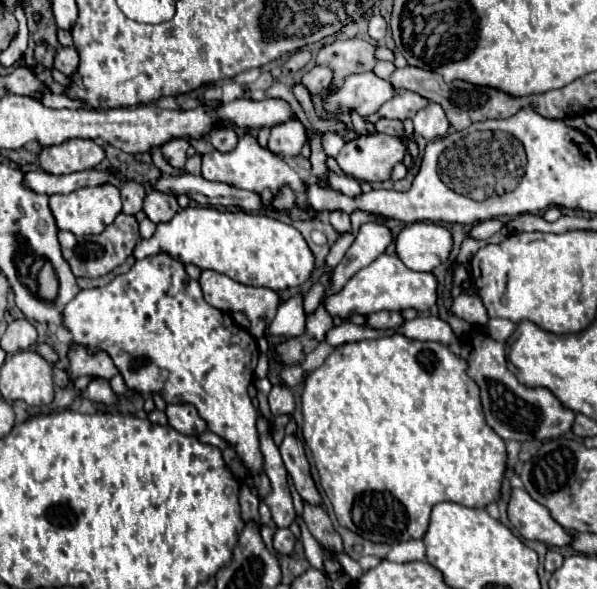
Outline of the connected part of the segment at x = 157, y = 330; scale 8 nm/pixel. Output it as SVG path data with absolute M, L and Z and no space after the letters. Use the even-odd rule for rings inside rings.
M166 253L144 257L134 267L118 275L106 287L80 291L64 313L64 325L72 333L72 341L84 345L88 351L106 351L122 373L126 385L138 393L160 393L166 403L192 403L200 417L206 421L208 431L226 439L250 477L262 473L260 433L258 433L258 411L248 397L248 385L258 363L256 339L246 331L238 329L228 311L210 307L200 293L196 279L190 279L184 265Z

